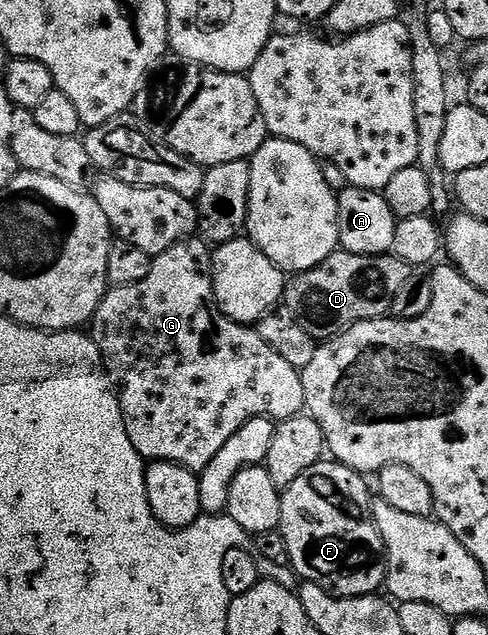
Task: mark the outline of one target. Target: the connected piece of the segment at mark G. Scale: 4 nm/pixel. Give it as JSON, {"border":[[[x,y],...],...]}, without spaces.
{"border":[[[204,239],[180,240],[175,246],[163,250],[163,254],[154,256],[151,274],[147,274],[147,278],[143,278],[143,282],[135,282],[131,286],[122,288],[110,287],[93,315],[91,335],[95,346],[99,346],[101,357],[105,359],[105,368],[113,379],[117,397],[121,399],[121,409],[125,415],[125,425],[127,434],[131,438],[131,446],[135,446],[135,450],[146,462],[150,460],[175,462],[200,474],[207,466],[207,462],[211,462],[211,458],[215,458],[215,454],[219,454],[219,449],[231,439],[231,434],[235,434],[235,430],[239,430],[247,422],[251,422],[251,418],[268,416],[270,420],[280,422],[290,420],[292,416],[299,416],[305,412],[300,371],[295,366],[290,366],[280,354],[275,354],[275,350],[271,350],[271,346],[267,346],[267,342],[263,342],[263,338],[259,338],[256,327],[235,322],[219,310],[213,293],[213,253],[210,245]]]}

